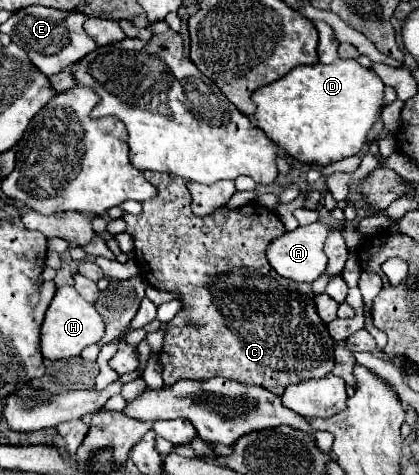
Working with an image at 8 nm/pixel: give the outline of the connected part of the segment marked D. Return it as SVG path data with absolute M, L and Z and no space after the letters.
M337 60L329 66L297 66L281 80L263 86L253 94L253 102L257 104L255 120L257 126L289 156L307 164L331 164L343 160L347 156L355 156L367 144L367 134L381 116L383 106L383 82L381 78L369 70L359 66L355 60Z

